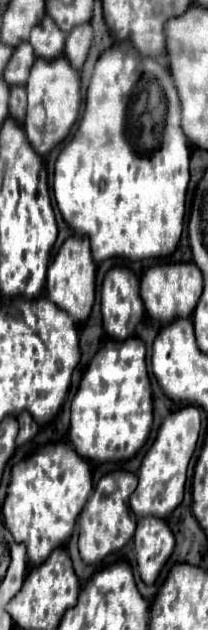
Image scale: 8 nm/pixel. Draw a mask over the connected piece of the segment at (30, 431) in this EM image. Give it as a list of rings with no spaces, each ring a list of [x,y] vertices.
[[[23,411],[23,415],[17,415],[17,421],[19,421],[17,445],[23,445],[35,437],[35,433],[39,431],[39,425],[35,423],[35,419],[31,419],[31,415],[27,415],[27,411]]]

